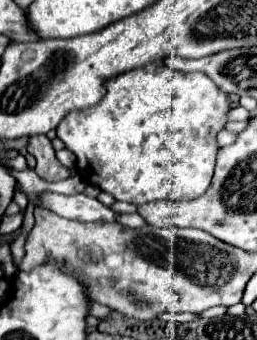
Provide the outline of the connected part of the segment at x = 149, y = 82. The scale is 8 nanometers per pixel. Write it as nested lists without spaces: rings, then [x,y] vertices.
[[[161,61],[111,77],[105,81],[105,89],[107,93],[97,105],[73,111],[61,121],[61,125],[57,125],[57,137],[77,157],[75,165],[79,175],[101,191],[111,193],[115,201],[127,201],[139,205],[137,207],[143,203],[159,201],[161,205],[163,201],[195,199],[203,195],[215,169],[215,157],[219,151],[217,133],[225,129],[227,113],[231,111],[227,93],[221,93],[205,73],[173,71]]]

